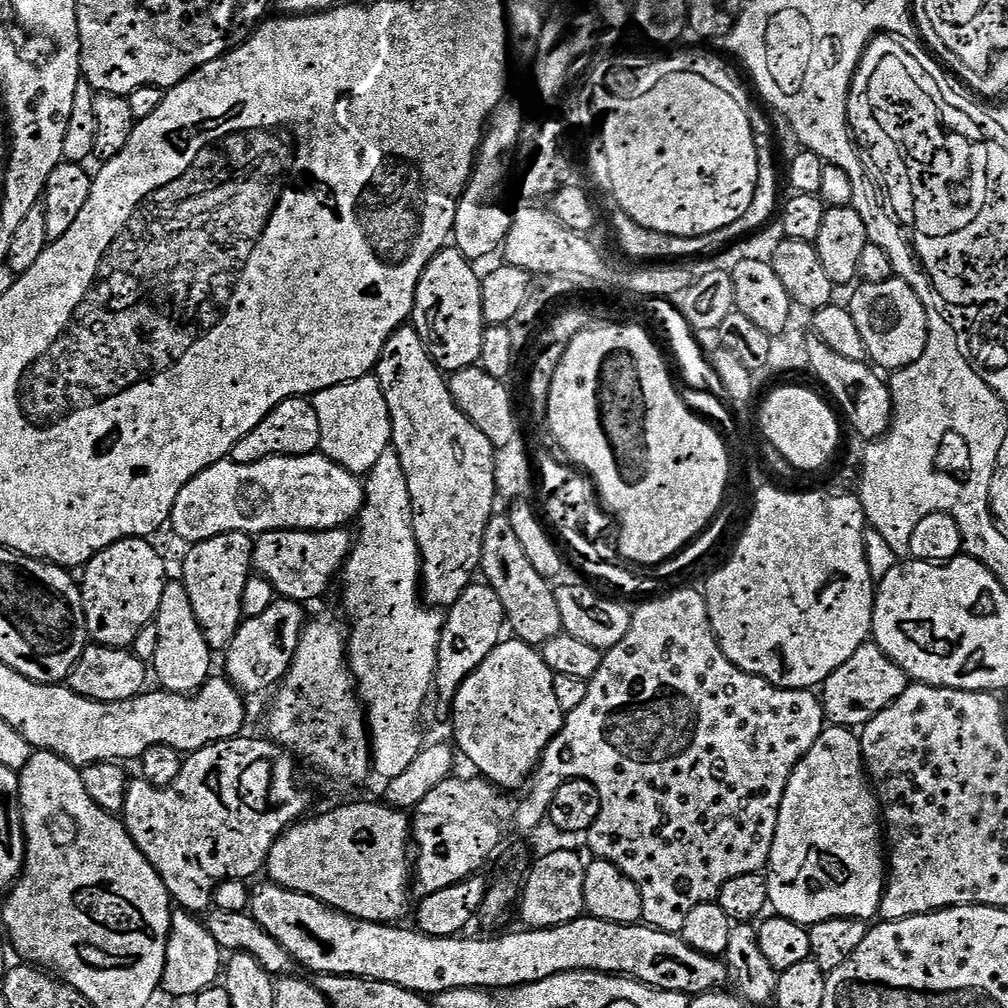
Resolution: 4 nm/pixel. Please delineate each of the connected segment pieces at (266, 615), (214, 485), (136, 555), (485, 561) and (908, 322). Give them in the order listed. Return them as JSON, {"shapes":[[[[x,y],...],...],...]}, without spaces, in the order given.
{"shapes":[[[[278,598],[268,610],[257,616],[249,616],[241,623],[226,649],[228,655],[227,677],[241,693],[264,692],[275,689],[284,679],[300,645],[300,637],[306,631],[305,605],[299,600]]],[[[313,454],[311,456],[271,456],[270,458],[259,460],[253,464],[235,464],[231,458],[225,458],[218,461],[214,466],[202,470],[202,474],[198,474],[193,480],[186,482],[186,486],[182,486],[178,498],[174,498],[170,528],[176,531],[178,539],[188,540],[187,543],[189,545],[197,544],[203,540],[209,540],[218,534],[226,534],[227,532],[259,534],[261,532],[274,532],[277,528],[287,528],[289,530],[328,530],[333,526],[347,525],[344,523],[346,523],[351,516],[352,519],[359,517],[365,502],[364,486],[365,481],[361,479],[361,477],[355,476],[353,472],[348,472],[342,466],[338,466],[330,458],[323,456],[323,454]]],[[[148,538],[114,542],[86,564],[86,580],[80,584],[89,637],[107,648],[131,649],[134,638],[156,619],[158,602],[169,579],[164,560]]],[[[493,515],[486,526],[479,571],[482,576],[484,572],[483,579],[498,594],[504,607],[507,627],[510,632],[512,628],[511,635],[515,639],[523,644],[543,646],[550,642],[550,638],[564,632],[553,585],[549,577],[538,574],[538,570],[534,570],[534,562],[526,558],[526,550],[522,550],[522,542],[518,542],[518,534],[514,534],[514,526],[507,515]]],[[[895,278],[873,284],[861,283],[859,287],[852,296],[850,311],[858,334],[862,334],[868,360],[880,370],[899,370],[918,362],[928,341],[928,319],[918,294],[914,294],[906,281]]]]}

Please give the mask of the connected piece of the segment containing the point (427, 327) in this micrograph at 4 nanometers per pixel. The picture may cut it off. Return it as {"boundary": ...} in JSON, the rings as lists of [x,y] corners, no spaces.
{"boundary":[[[446,246],[426,266],[416,287],[410,324],[422,338],[426,350],[432,355],[432,361],[445,374],[451,374],[463,368],[471,368],[480,363],[482,334],[486,327],[482,314],[482,290],[480,289],[482,276],[472,268],[475,267],[454,246]]]}

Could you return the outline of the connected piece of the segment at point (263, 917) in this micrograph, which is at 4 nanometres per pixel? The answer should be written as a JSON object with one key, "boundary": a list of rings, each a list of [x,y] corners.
{"boundary":[[[264,882],[260,889],[255,889],[255,892],[250,898],[250,914],[263,928],[270,934],[274,934],[279,942],[297,962],[304,962],[308,968],[313,968],[313,973],[329,974],[333,976],[362,976],[367,980],[382,980],[390,982],[396,986],[402,986],[411,992],[419,992],[421,994],[439,994],[441,992],[449,992],[455,988],[479,988],[481,990],[511,990],[519,988],[521,984],[533,984],[539,980],[545,980],[551,976],[556,976],[560,972],[606,972],[614,976],[626,976],[633,980],[641,980],[644,984],[650,984],[654,988],[661,988],[663,992],[683,992],[689,997],[699,996],[701,992],[714,992],[725,987],[724,984],[730,975],[730,968],[727,963],[720,956],[708,956],[706,953],[699,952],[684,940],[683,935],[675,932],[663,932],[658,928],[653,928],[643,922],[639,924],[619,924],[618,922],[606,922],[600,920],[596,916],[582,915],[576,920],[571,920],[565,924],[559,924],[553,928],[531,928],[526,932],[508,932],[505,936],[488,936],[485,940],[464,940],[463,935],[459,936],[427,936],[424,932],[417,930],[415,927],[400,928],[404,926],[397,926],[395,923],[390,924],[376,924],[372,920],[359,920],[357,916],[348,916],[344,912],[339,912],[336,908],[331,908],[330,905],[322,903],[318,898],[307,896],[301,892],[295,892],[290,888],[284,888],[281,884],[273,882]]]}

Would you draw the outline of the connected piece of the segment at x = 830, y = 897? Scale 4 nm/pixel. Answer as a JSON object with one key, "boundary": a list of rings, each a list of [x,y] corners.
{"boundary":[[[825,727],[824,733],[818,738],[818,742],[814,742],[814,746],[810,746],[808,753],[798,762],[798,766],[794,766],[794,770],[790,774],[790,782],[786,782],[786,794],[782,794],[782,806],[778,810],[778,830],[774,830],[774,846],[770,850],[766,879],[771,911],[775,915],[790,918],[805,926],[811,926],[839,916],[853,916],[868,922],[871,921],[872,915],[875,917],[879,913],[880,899],[886,883],[886,852],[882,847],[882,820],[878,815],[878,801],[874,795],[874,789],[866,775],[864,755],[860,749],[860,737],[851,727]]]}

